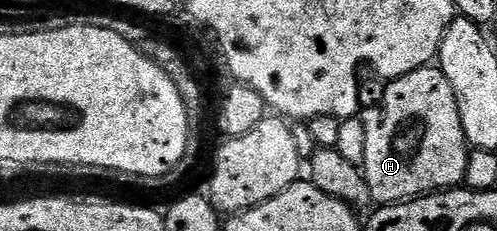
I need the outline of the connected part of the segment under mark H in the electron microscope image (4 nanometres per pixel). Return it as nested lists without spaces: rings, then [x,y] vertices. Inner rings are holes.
[[[440,66],[420,67],[403,77],[386,82],[384,86],[381,104],[378,107],[366,106],[366,111],[363,111],[367,129],[367,157],[363,170],[372,202],[377,205],[403,203],[419,195],[462,186],[471,148],[465,141],[463,121],[459,121],[459,105],[455,101],[451,81],[447,81]]]

